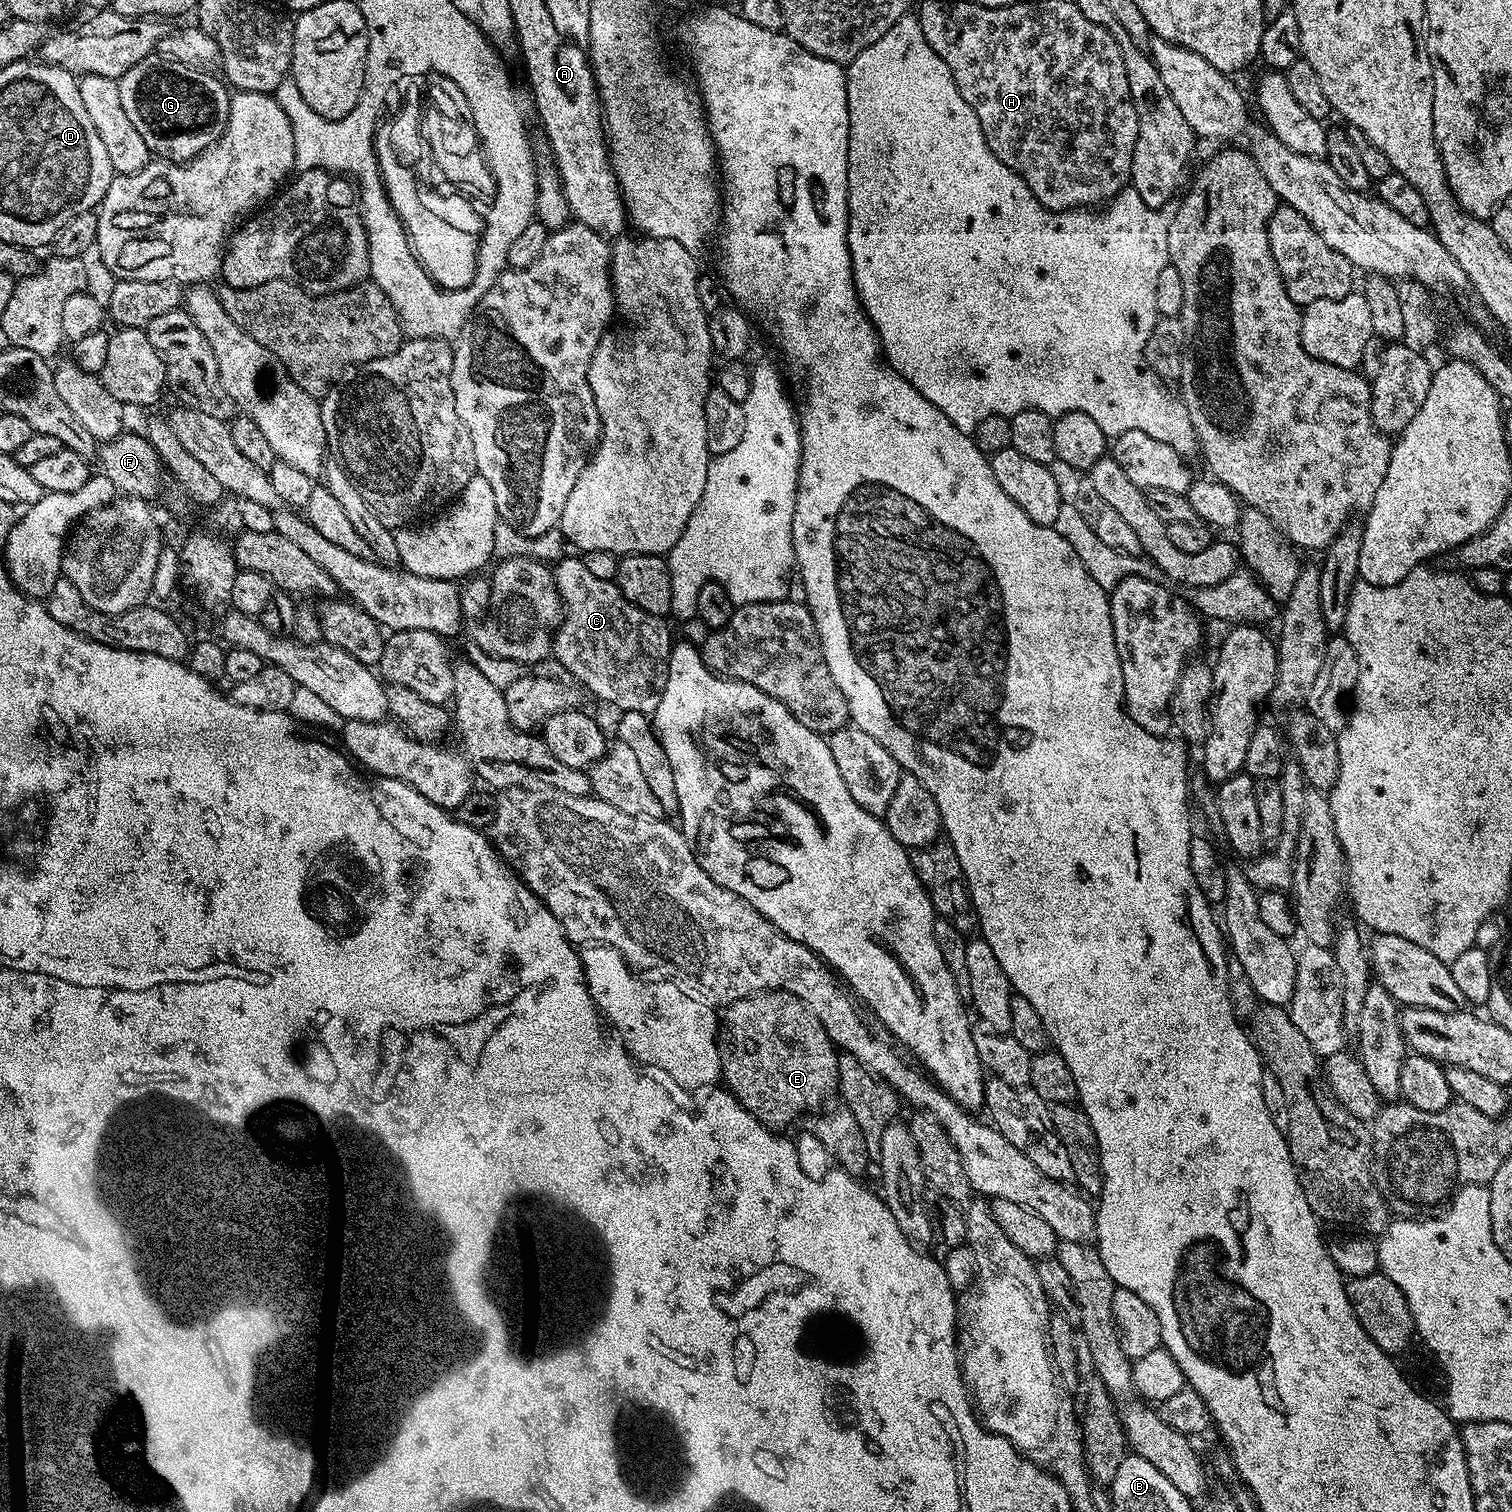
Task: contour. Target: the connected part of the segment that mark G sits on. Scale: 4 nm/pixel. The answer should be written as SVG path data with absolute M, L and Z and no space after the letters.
M153 54L138 62L138 66L130 66L130 70L126 70L126 74L120 77L119 81L122 106L126 109L134 130L142 134L153 157L173 162L191 162L211 144L217 143L220 135L228 128L230 92L219 75L216 77L212 72L199 72L193 68L178 66L178 62L166 62Z

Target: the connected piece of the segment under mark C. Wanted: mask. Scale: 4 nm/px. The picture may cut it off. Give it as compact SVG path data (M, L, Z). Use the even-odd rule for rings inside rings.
M576 554L565 555L563 560L557 560L554 564L556 589L562 605L562 619L552 642L554 660L573 676L571 679L577 685L585 684L598 699L613 704L616 710L654 714L658 710L658 702L662 702L662 690L666 690L666 674L674 637L668 633L661 617L646 614L646 610L630 603L615 580L603 580L590 574L583 558L572 555Z

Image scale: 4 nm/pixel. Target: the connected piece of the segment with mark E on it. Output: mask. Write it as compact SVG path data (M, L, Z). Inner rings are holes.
M755 992L727 1005L718 1024L718 1043L720 1074L723 1083L728 1083L727 1091L769 1126L788 1124L795 1116L819 1109L827 1096L837 1095L838 1049L814 1010L794 994Z

